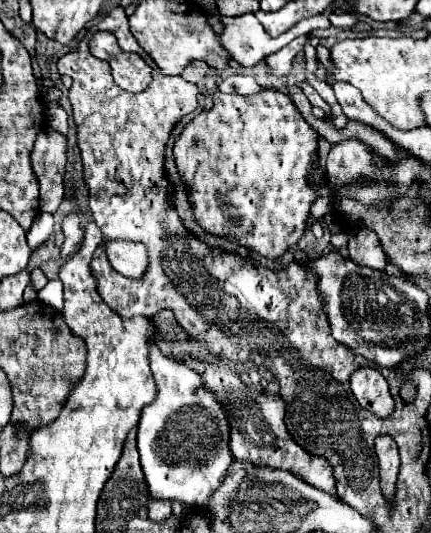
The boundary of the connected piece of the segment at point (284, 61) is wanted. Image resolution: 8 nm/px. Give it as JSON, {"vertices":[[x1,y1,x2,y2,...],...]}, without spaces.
{"vertices":[[299,36,299,38,295,38,293,42,289,42,285,48,281,48,279,52,267,56,267,64,269,64,271,72,275,72,275,74,279,74,279,76,289,74,289,70,291,70,291,60,293,60,299,52,303,52,305,42,309,42,309,44,319,44,319,38,315,38,315,36]]}

